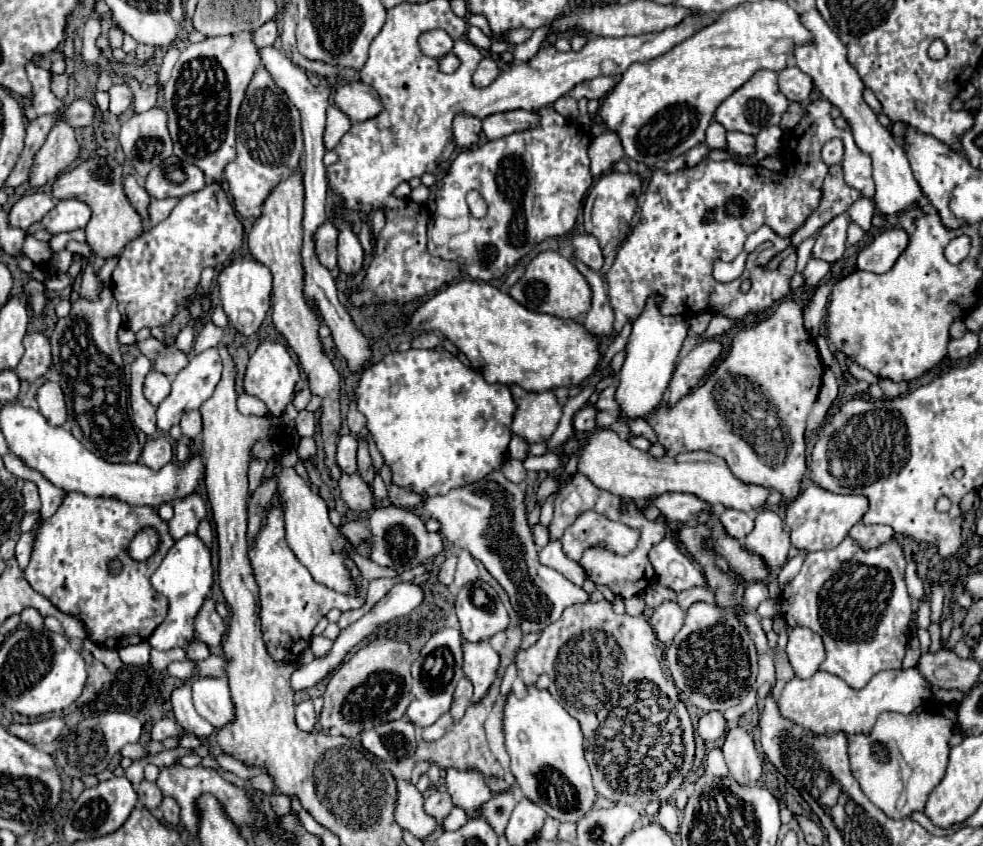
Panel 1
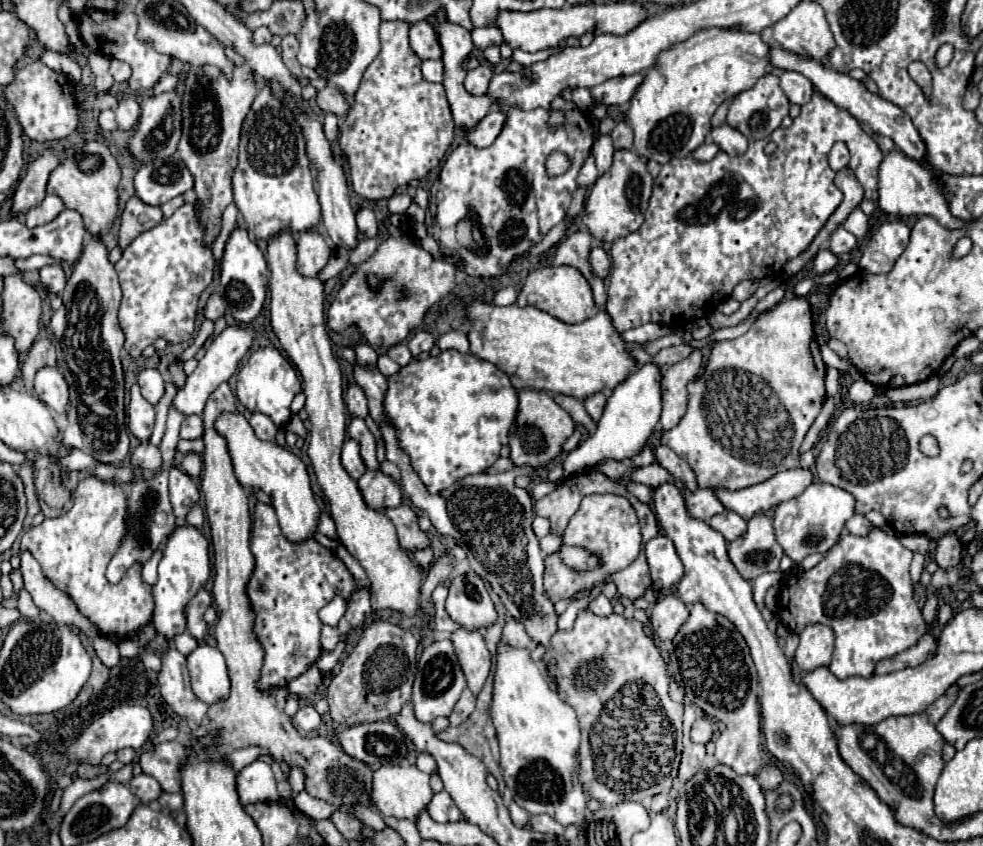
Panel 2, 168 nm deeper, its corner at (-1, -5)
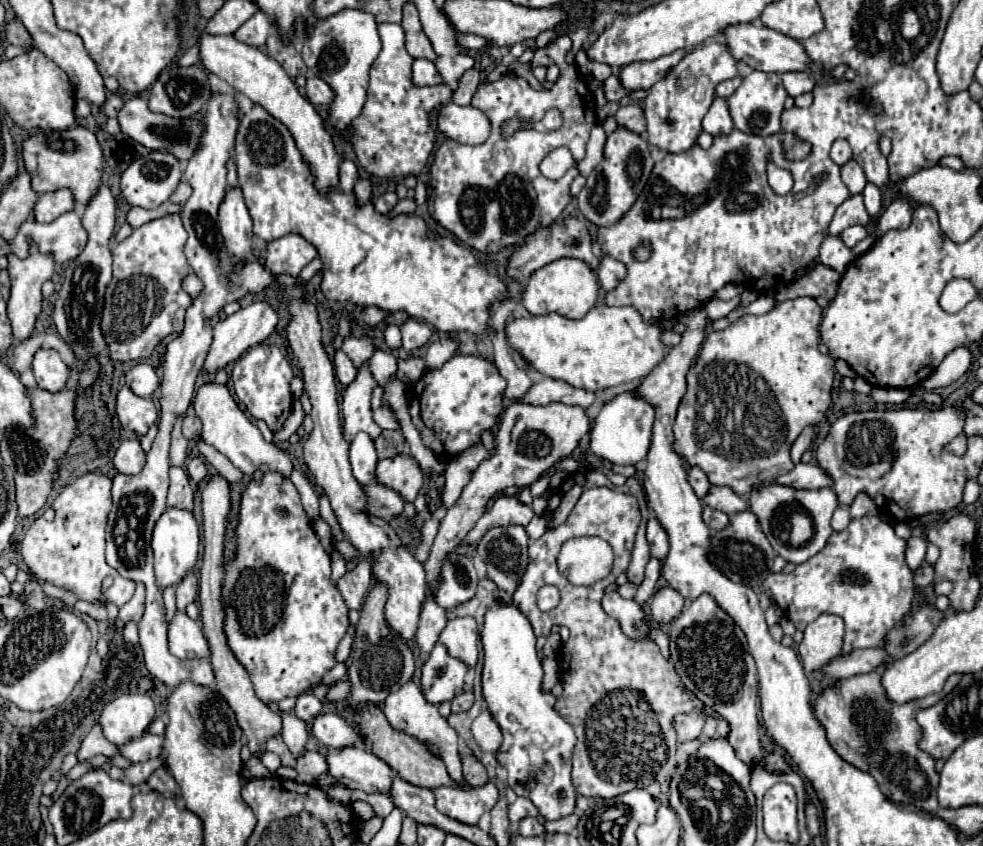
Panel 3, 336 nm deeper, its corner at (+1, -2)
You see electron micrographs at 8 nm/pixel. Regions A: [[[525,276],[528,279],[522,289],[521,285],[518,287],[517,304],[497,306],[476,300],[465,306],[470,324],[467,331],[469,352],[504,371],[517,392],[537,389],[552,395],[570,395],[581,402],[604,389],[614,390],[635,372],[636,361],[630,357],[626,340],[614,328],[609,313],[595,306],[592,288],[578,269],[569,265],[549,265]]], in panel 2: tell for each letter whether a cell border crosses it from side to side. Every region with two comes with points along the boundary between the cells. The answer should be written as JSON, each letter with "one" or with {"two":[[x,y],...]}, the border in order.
{"A":{"two":[[517,305],[535,306],[568,323],[580,322],[592,316],[598,309]]}}

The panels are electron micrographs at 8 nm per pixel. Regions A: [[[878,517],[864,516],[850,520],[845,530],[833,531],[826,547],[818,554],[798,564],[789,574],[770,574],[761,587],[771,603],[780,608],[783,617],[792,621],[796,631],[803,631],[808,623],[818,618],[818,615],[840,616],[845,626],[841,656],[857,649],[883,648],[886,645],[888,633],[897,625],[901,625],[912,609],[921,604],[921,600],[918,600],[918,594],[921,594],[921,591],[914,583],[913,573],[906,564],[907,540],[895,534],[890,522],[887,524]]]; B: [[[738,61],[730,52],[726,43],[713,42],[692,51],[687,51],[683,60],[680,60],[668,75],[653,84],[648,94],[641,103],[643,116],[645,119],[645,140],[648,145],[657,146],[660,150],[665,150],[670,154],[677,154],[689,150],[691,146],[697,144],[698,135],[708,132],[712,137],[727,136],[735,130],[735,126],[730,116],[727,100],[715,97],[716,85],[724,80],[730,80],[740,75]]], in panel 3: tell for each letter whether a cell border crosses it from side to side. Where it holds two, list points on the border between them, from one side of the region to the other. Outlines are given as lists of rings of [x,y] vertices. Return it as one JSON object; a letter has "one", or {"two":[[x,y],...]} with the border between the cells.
{"A":"one","B":{"two":[[715,97],[701,119],[701,128],[703,130]]}}

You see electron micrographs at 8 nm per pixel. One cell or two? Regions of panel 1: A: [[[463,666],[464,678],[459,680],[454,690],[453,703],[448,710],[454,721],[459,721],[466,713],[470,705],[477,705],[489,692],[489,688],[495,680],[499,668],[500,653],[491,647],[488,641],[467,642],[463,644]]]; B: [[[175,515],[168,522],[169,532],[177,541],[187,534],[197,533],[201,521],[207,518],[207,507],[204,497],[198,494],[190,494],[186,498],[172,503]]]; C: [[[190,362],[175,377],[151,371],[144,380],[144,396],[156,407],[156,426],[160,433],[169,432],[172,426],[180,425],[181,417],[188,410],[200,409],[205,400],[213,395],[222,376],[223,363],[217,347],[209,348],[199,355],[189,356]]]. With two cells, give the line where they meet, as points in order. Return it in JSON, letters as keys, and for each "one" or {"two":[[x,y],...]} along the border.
{"A":{"two":[[464,677],[473,686],[471,704]]},"B":"one","C":{"two":[[171,378],[169,381],[170,391],[157,407]]}}

